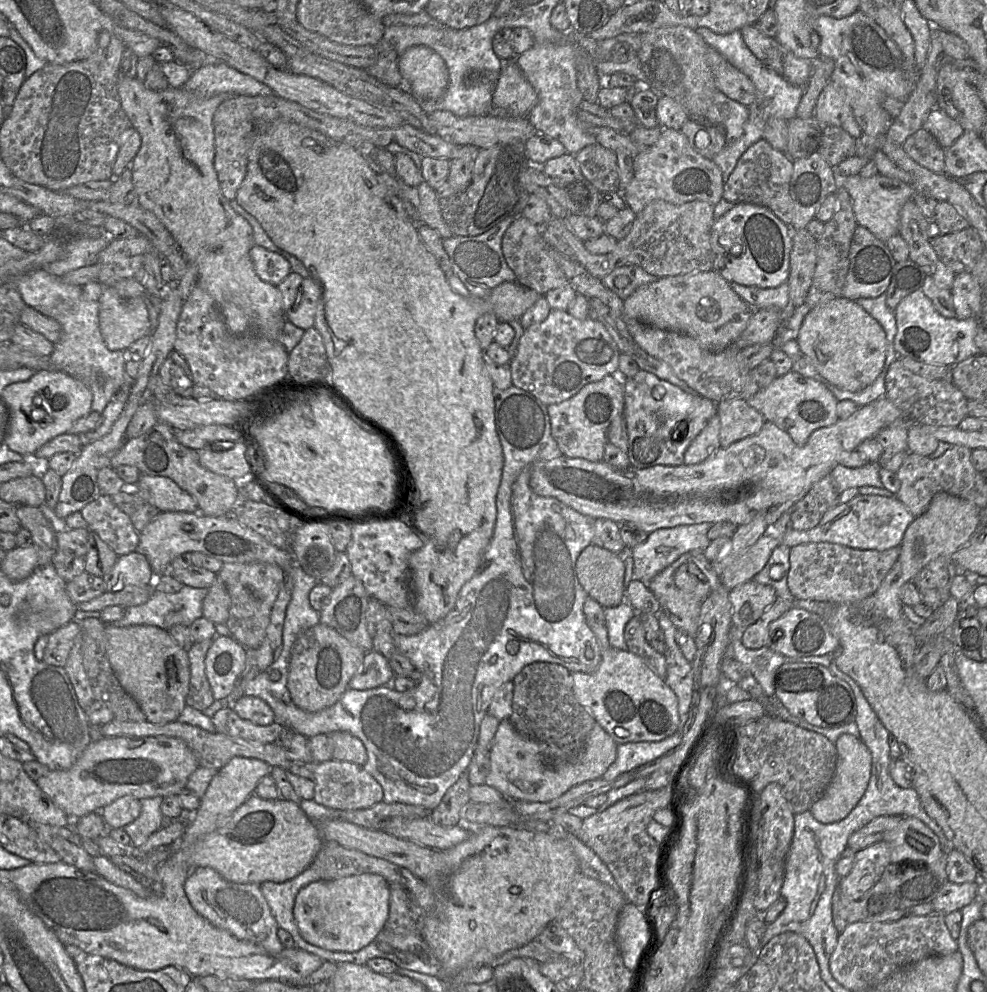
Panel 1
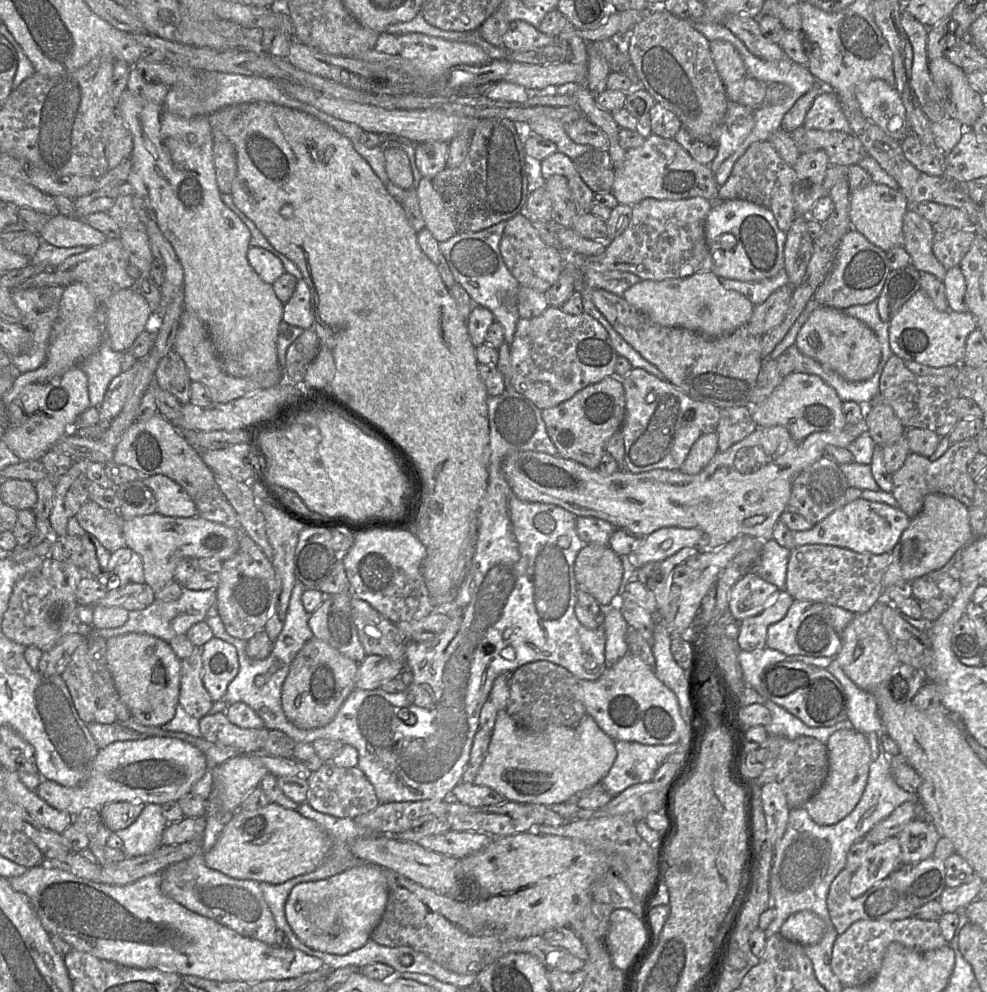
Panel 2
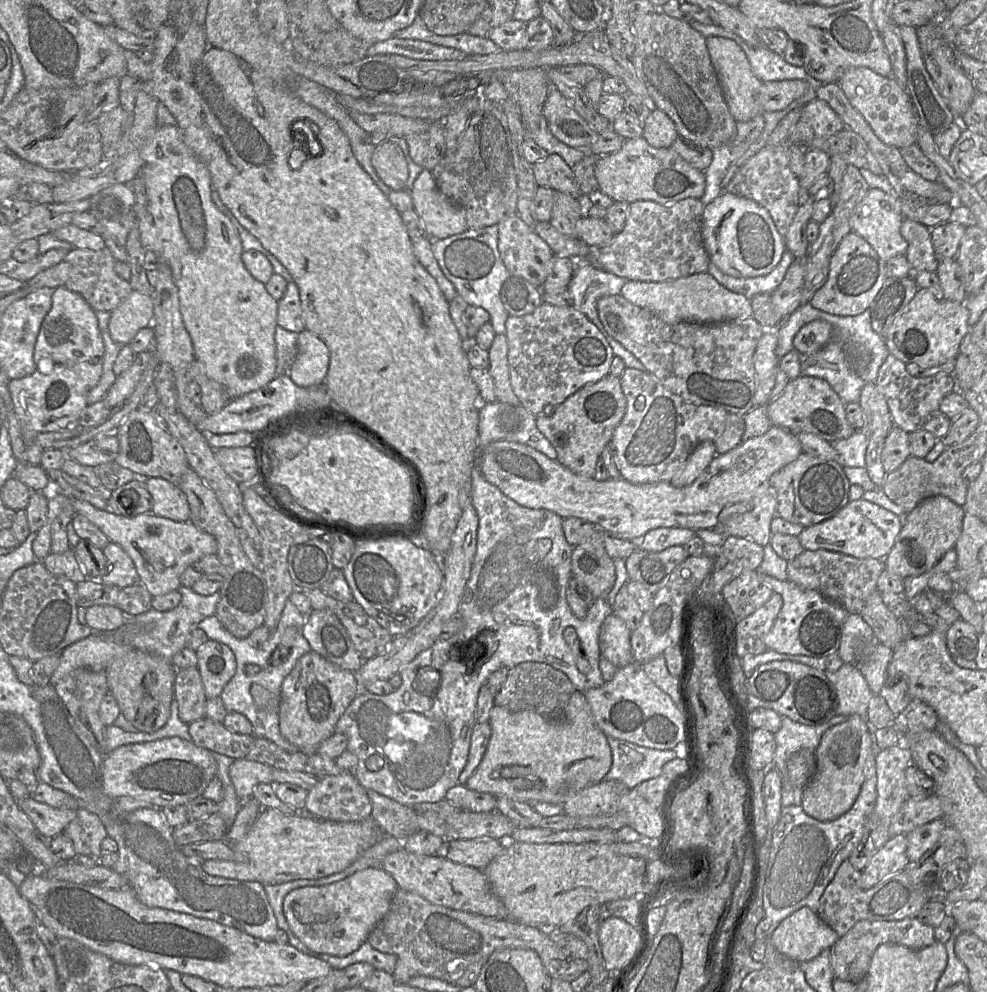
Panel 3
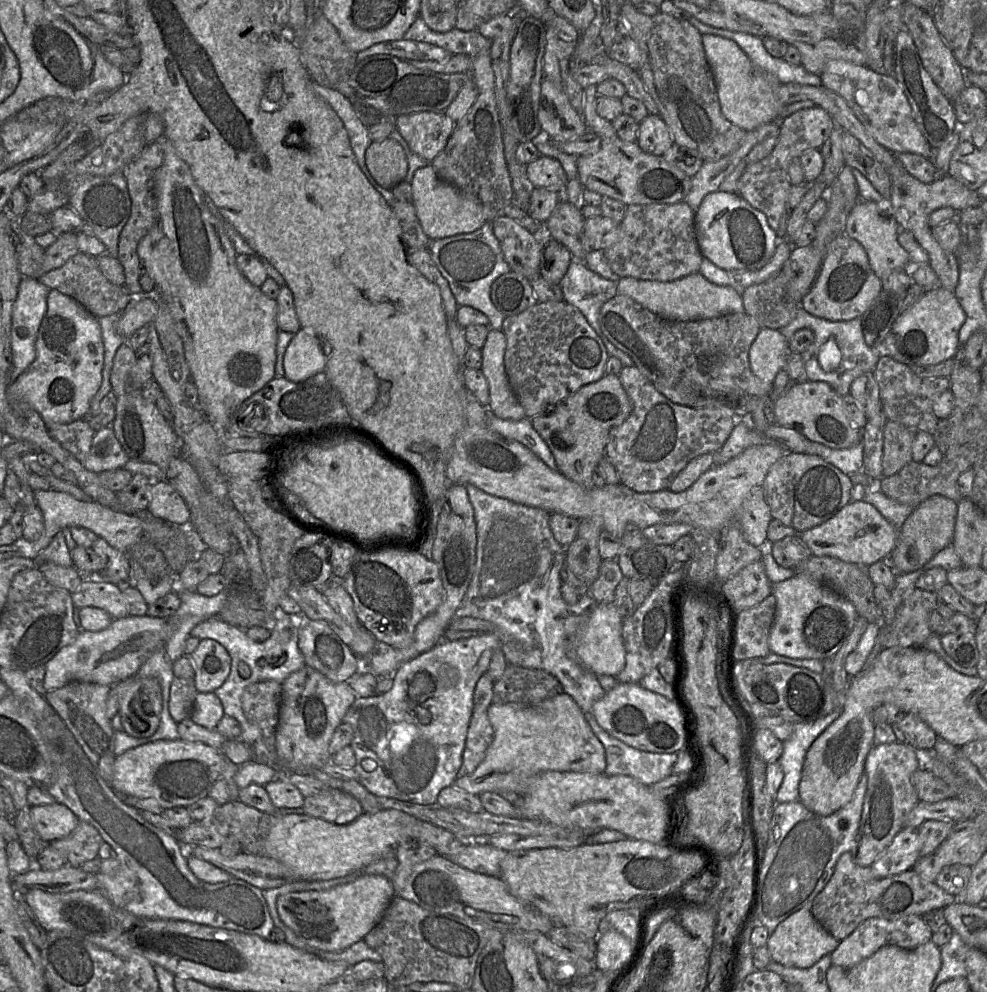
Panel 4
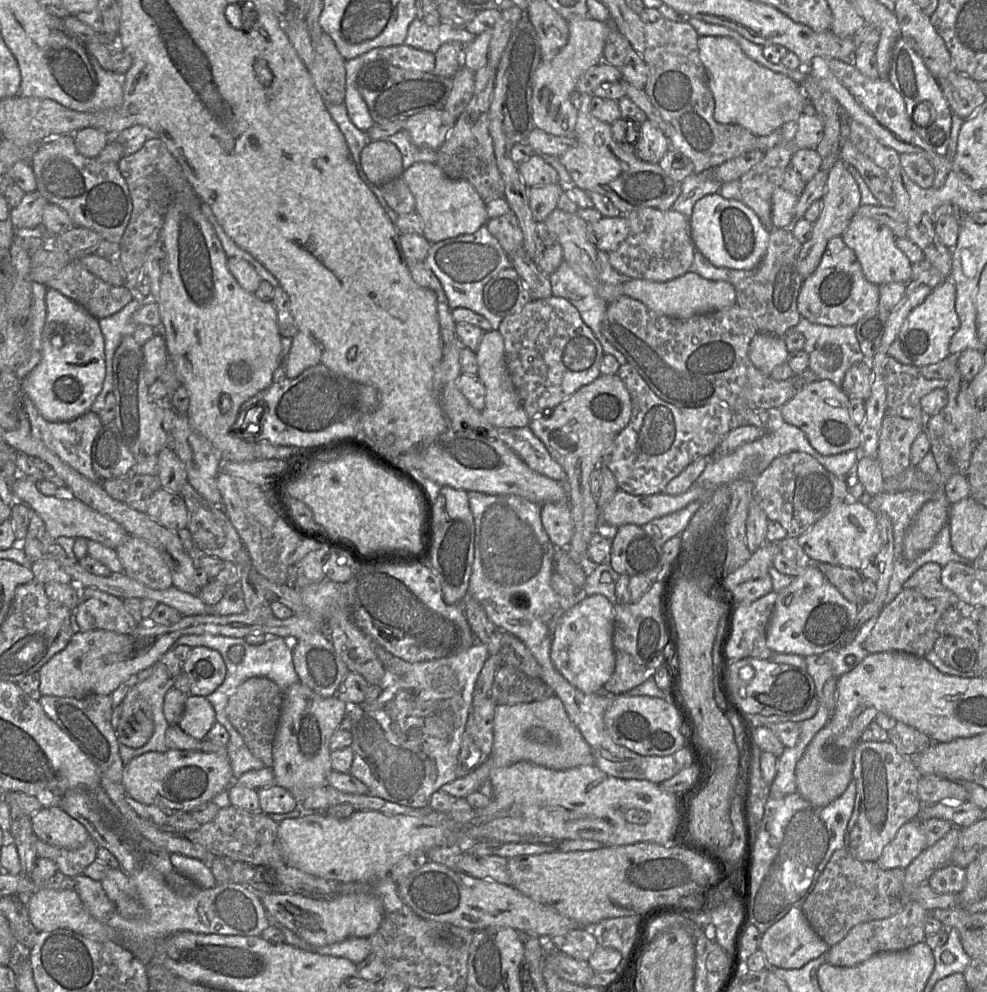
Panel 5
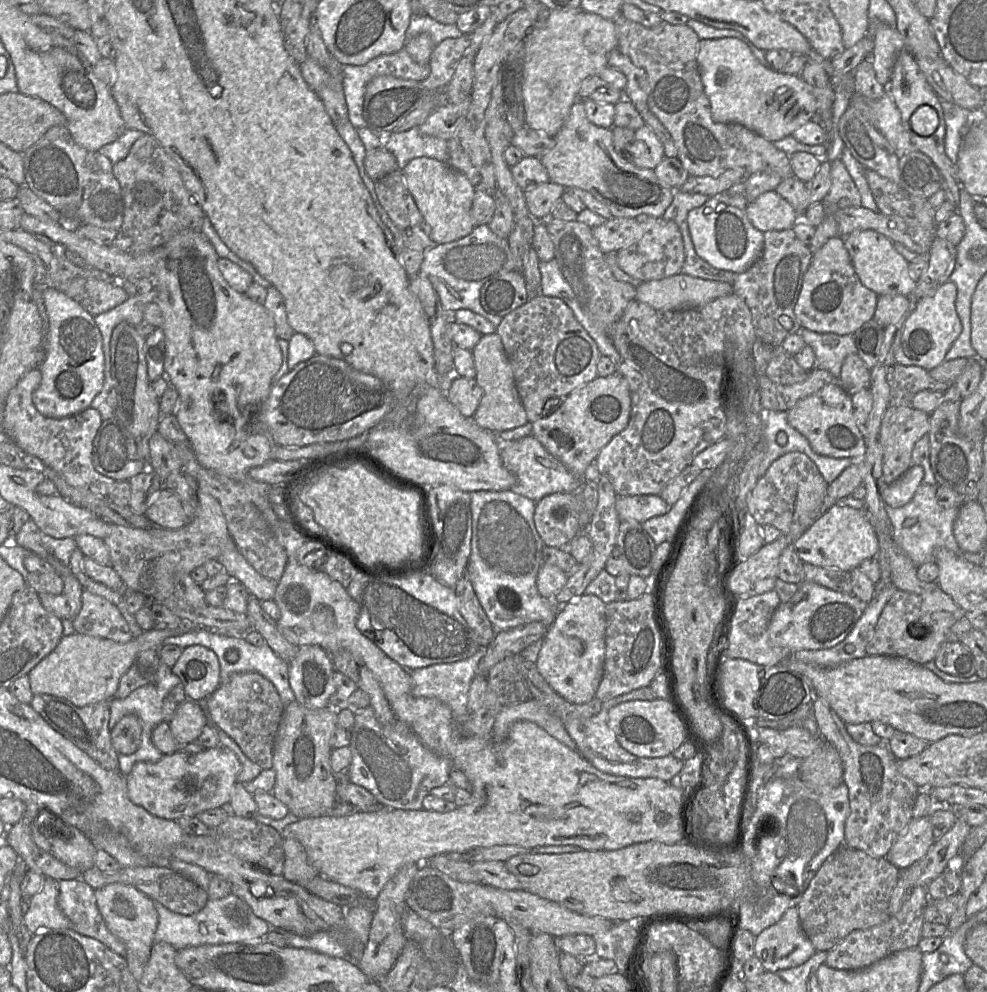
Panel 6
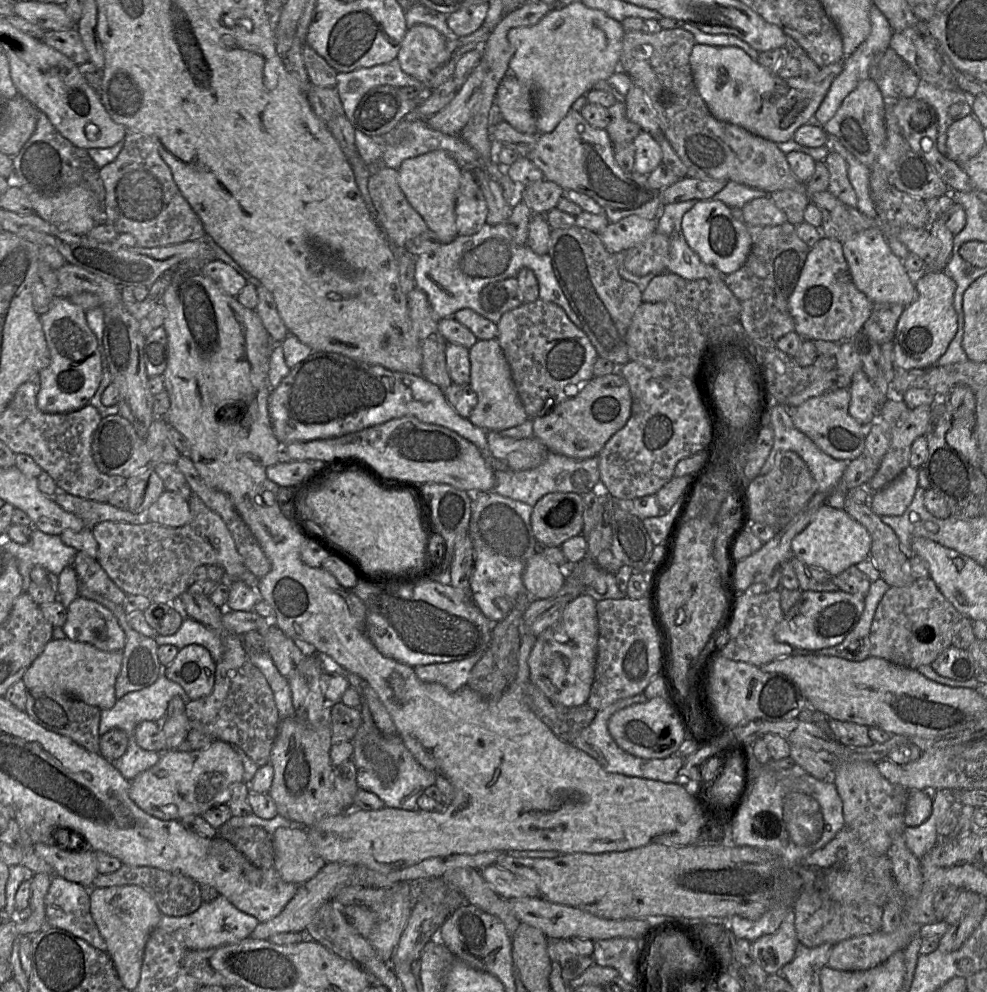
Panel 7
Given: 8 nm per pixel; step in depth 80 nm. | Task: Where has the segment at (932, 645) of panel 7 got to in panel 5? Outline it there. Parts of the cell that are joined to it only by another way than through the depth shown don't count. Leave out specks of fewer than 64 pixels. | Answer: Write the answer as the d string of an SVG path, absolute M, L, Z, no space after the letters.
M904 588L897 597L880 612L877 623L864 643L868 654L880 652L905 652L925 657L933 650L939 633L936 624L951 604L946 600L926 598L915 588Z

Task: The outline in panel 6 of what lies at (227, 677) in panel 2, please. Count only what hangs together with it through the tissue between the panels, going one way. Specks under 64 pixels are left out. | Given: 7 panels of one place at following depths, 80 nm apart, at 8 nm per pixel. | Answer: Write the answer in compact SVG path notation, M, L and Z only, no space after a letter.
M202 645L184 648L171 670L180 678L186 697L193 701L204 703L221 685L218 656Z

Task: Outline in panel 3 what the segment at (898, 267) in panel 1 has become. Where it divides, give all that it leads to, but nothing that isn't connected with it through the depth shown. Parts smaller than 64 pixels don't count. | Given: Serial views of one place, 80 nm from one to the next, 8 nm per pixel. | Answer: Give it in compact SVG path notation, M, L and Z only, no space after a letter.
M914 276L887 277L869 306L872 329L885 337L893 322L903 313L919 287Z

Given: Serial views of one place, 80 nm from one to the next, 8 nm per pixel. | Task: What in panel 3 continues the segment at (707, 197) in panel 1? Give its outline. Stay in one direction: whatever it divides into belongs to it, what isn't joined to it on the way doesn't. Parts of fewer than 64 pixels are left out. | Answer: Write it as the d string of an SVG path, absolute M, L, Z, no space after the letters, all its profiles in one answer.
M643 136L626 139L615 153L599 157L595 166L598 190L615 202L639 200L673 203L685 198L700 199L705 191L705 173L694 168L670 147L651 146Z

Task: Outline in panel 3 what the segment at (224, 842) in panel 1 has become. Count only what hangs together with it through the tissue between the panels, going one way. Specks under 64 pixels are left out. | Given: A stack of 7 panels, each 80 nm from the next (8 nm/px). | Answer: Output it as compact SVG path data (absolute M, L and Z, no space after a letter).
M264 808L245 838L230 847L235 854L234 860L205 860L202 862L202 869L211 876L255 881L262 885L277 885L298 879L319 879L343 871L384 836L389 835L385 834L371 817L361 821L340 822L318 817L288 815L273 808Z

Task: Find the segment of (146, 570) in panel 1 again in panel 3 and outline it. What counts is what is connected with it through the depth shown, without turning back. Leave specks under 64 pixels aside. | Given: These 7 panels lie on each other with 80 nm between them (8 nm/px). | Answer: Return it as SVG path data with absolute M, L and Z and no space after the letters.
M110 542L102 551L105 556L105 567L99 581L118 588L124 588L139 581L132 559L118 544Z

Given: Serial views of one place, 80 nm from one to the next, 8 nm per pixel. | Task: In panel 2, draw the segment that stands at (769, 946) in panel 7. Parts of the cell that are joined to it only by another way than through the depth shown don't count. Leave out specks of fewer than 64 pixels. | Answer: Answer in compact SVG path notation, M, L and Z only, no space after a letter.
M802 910L792 914L783 923L779 934L802 946L817 944L822 939L826 924L815 913Z

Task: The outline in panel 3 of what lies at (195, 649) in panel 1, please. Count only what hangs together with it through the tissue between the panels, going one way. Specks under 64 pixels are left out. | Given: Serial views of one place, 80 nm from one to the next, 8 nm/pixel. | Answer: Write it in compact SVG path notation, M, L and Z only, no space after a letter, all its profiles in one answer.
M197 667L176 671L174 699L178 704L178 714L182 722L189 724L205 717L207 698Z

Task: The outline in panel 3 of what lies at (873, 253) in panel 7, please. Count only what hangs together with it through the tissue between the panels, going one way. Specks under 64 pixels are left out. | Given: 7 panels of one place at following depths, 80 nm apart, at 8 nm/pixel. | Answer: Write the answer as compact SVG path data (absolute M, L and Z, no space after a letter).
M869 188L851 217L851 231L864 238L879 257L887 262L894 256L906 255L908 243L900 232L903 220L900 199L893 192Z

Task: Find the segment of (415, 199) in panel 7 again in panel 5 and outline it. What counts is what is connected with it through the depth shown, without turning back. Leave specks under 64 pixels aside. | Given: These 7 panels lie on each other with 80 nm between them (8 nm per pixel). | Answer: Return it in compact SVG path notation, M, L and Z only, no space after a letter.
M417 162L402 173L415 198L416 212L424 225L425 238L437 243L464 234L473 234L489 220L486 203L474 186L465 179L452 179L431 162Z

